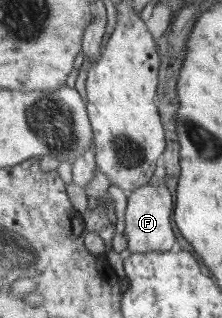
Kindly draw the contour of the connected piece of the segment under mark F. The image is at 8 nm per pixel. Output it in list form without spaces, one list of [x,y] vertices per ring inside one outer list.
[[[147,184],[137,188],[127,197],[127,208],[125,213],[125,236],[128,240],[128,249],[134,253],[145,253],[149,251],[166,252],[176,250],[178,229],[171,225],[173,215],[173,195],[167,184]]]

